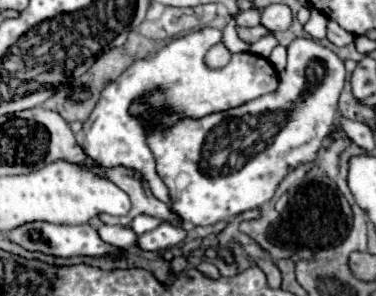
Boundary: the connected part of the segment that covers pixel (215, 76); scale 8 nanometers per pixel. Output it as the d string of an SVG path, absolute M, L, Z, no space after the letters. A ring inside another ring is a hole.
M204 27L190 35L170 41L150 59L134 61L114 83L110 83L102 91L98 105L84 121L84 127L76 133L78 147L82 147L82 151L86 151L92 163L98 167L122 165L126 169L138 171L148 181L152 193L160 201L168 203L170 201L168 187L164 187L162 179L158 177L154 155L146 143L148 129L156 129L158 125L170 127L184 117L202 119L218 111L228 111L256 97L272 93L278 87L278 73L272 67L272 63L252 53L232 55L226 67L208 69L204 63L204 55L212 45L220 41L222 41L222 31ZM140 101L146 101L148 105L144 115L154 117L150 125L146 125L140 115L134 115L130 111L130 105Z

